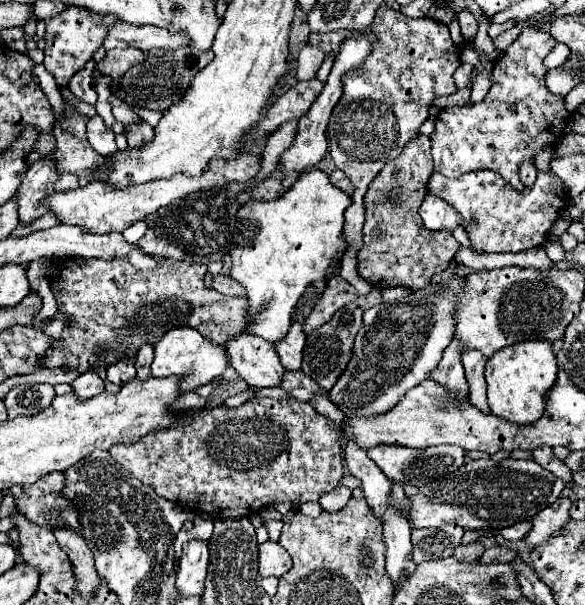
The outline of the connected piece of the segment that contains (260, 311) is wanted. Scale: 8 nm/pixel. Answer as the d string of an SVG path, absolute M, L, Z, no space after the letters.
M308 169L298 175L298 179L292 183L292 187L286 189L284 195L272 199L272 201L260 201L250 199L250 203L244 203L238 211L238 223L234 231L234 243L232 243L232 271L230 277L236 279L240 285L246 287L246 297L250 305L250 325L246 331L264 337L266 341L280 341L286 331L290 329L290 317L294 313L294 307L298 299L302 297L304 289L314 283L318 291L324 291L326 277L334 269L338 271L336 259L344 251L344 239L340 237L344 227L344 211L354 203L350 195L342 193L338 187L330 183L330 177L320 169Z

